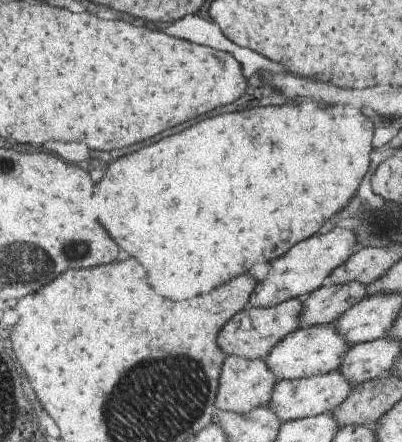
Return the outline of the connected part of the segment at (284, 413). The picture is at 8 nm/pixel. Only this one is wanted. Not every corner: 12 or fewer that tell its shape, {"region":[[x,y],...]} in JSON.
{"region":[[337,371],[278,380],[267,406],[290,422],[332,412],[353,384]]}

